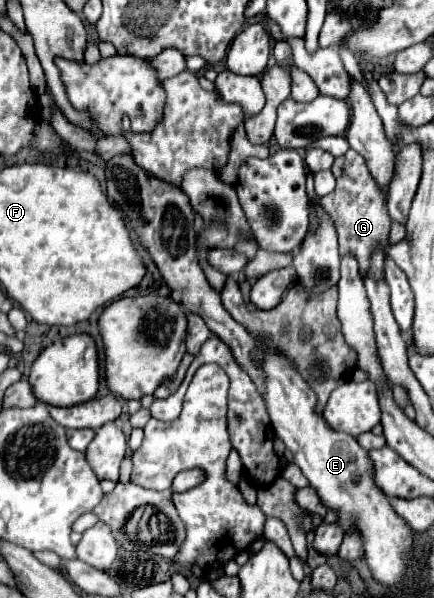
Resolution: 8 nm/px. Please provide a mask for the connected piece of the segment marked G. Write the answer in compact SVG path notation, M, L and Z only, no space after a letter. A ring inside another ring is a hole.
M348 149L346 155L334 159L332 173L338 185L330 195L320 197L320 207L326 215L330 215L338 231L340 255L354 255L360 265L360 277L366 279L370 271L370 253L374 253L374 249L382 249L386 255L390 249L392 221L390 213L386 211L386 189L374 183L374 177L366 167L366 159L362 159L362 155L358 155L354 149Z

